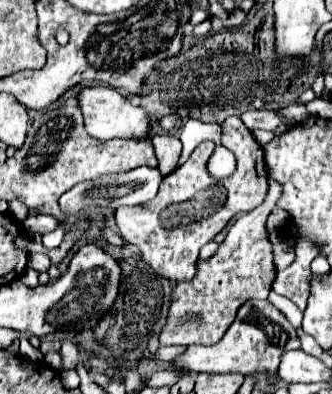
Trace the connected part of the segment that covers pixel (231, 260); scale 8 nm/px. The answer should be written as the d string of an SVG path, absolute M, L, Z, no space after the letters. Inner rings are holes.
M269 181L269 185L271 191L267 193L265 201L235 221L225 241L219 245L219 251L209 261L197 263L197 275L191 281L173 285L169 323L159 335L159 345L214 345L225 335L227 327L235 319L237 309L247 299L267 299L271 283L275 279L275 267L265 223L271 209L275 207L273 199L279 197L279 183ZM187 315L199 315L201 325L183 325L183 321L187 321Z

